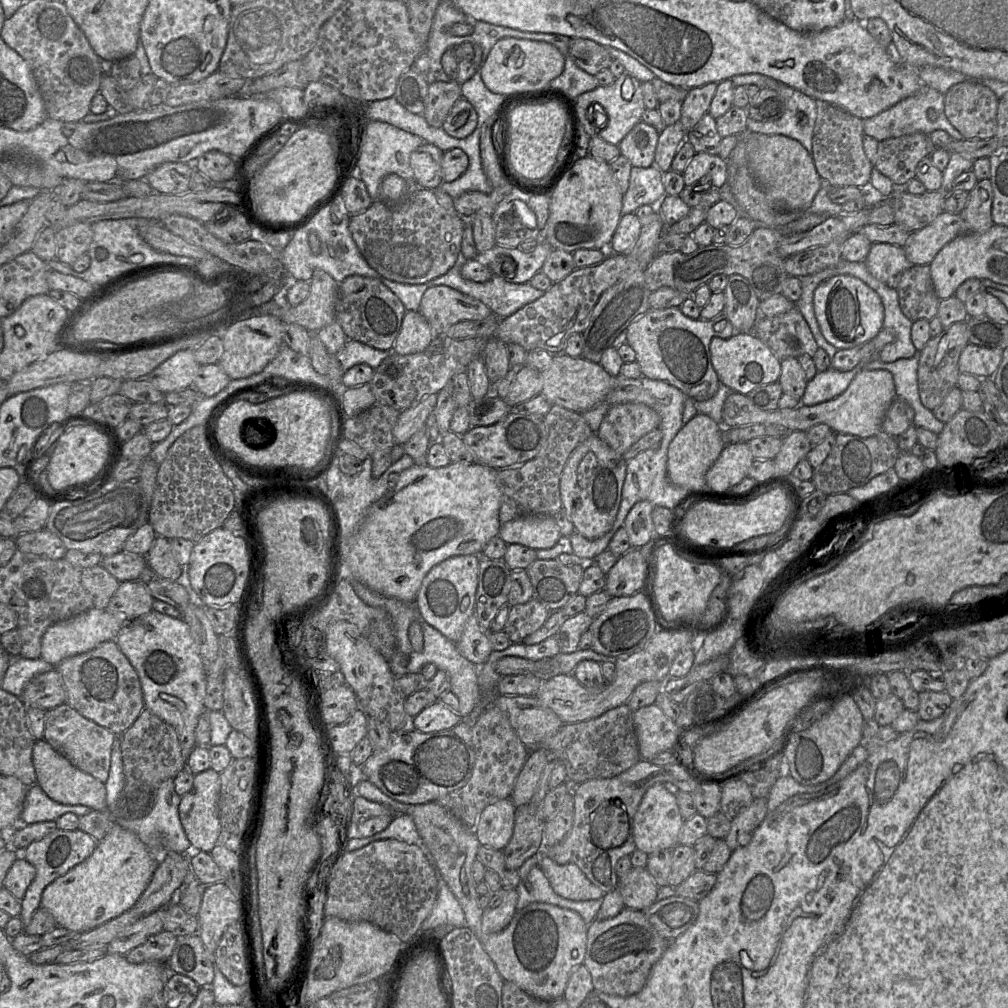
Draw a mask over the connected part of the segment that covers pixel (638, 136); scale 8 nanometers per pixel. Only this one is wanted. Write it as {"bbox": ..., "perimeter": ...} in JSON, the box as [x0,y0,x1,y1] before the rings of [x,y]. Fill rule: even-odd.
{"bbox":[618,121,659,168],"perimeter":[[[640,121],[618,144],[620,153],[632,166],[642,168],[653,166],[659,135],[654,127]]]}

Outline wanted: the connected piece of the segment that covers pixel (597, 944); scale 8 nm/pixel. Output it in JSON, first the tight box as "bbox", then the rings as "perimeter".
{"bbox":[583,907,668,997],"perimeter":[[[625,907],[617,916],[595,919],[588,926],[583,964],[591,974],[595,990],[628,997],[642,990],[651,969],[664,954],[668,943],[652,926],[644,911]]]}

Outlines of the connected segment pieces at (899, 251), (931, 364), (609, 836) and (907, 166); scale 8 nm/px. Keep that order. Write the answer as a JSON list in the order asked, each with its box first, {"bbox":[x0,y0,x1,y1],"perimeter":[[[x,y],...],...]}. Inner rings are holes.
[{"bbox":[865,242,913,289],"perimeter":[[[882,242],[872,243],[865,264],[876,279],[894,289],[903,272],[913,266],[902,247]]]},{"bbox":[918,322,969,411],"perimeter":[[[957,322],[945,328],[938,336],[932,337],[919,353],[918,391],[922,404],[930,411],[944,401],[951,389],[958,385],[960,371],[958,361],[964,348],[969,344],[965,322]]]},{"bbox":[591,801,629,850],"perimeter":[[[604,801],[591,814],[591,837],[593,843],[604,850],[624,844],[628,837],[629,822],[624,804],[611,804]]]},{"bbox":[874,133,936,188],"perimeter":[[[924,133],[889,138],[879,142],[874,166],[895,186],[905,188],[916,177],[919,162],[936,148],[930,135]]]}]

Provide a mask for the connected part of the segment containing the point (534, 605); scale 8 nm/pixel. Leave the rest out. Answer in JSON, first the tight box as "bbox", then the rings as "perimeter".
{"bbox":[504,599,551,643],"perimeter":[[[535,599],[525,604],[510,606],[504,631],[512,643],[522,643],[548,619],[551,611]]]}

